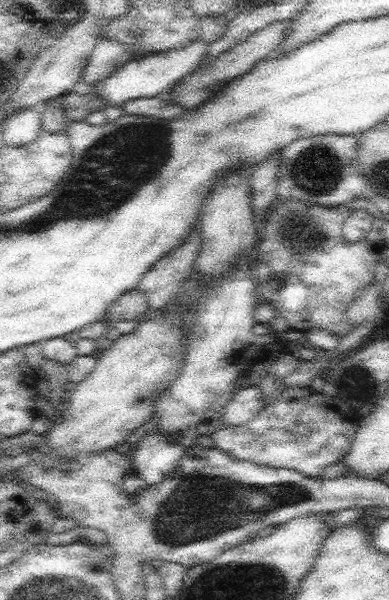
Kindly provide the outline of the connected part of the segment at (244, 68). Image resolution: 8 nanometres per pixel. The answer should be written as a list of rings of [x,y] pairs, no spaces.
[[[293,19],[271,22],[268,26],[254,33],[254,36],[250,36],[248,40],[244,40],[242,44],[238,44],[238,46],[232,48],[232,50],[224,52],[224,54],[222,54],[214,64],[210,64],[208,68],[206,68],[206,66],[204,66],[204,68],[198,68],[192,76],[186,76],[182,84],[177,83],[169,92],[169,94],[171,94],[170,99],[172,99],[172,103],[180,105],[188,111],[200,107],[214,92],[218,92],[222,86],[225,86],[228,82],[232,82],[234,78],[246,76],[258,62],[262,62],[262,60],[266,60],[266,58],[270,57],[270,54],[278,49],[280,42],[288,37],[292,23]]]

